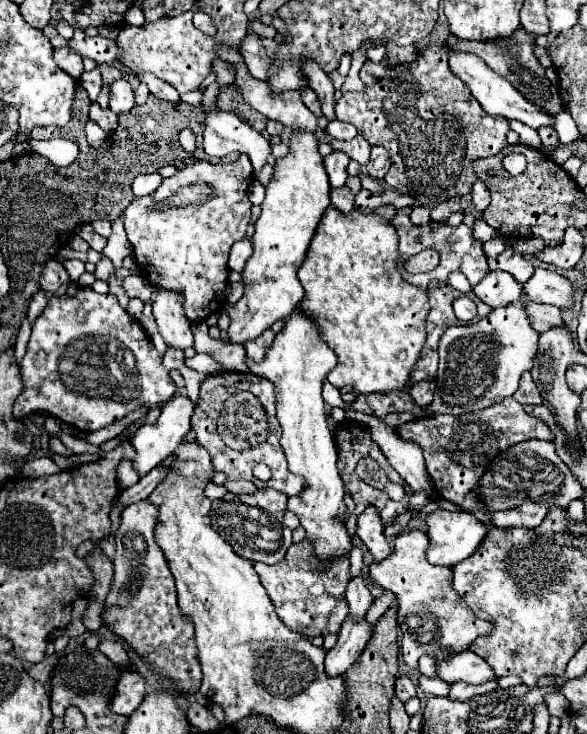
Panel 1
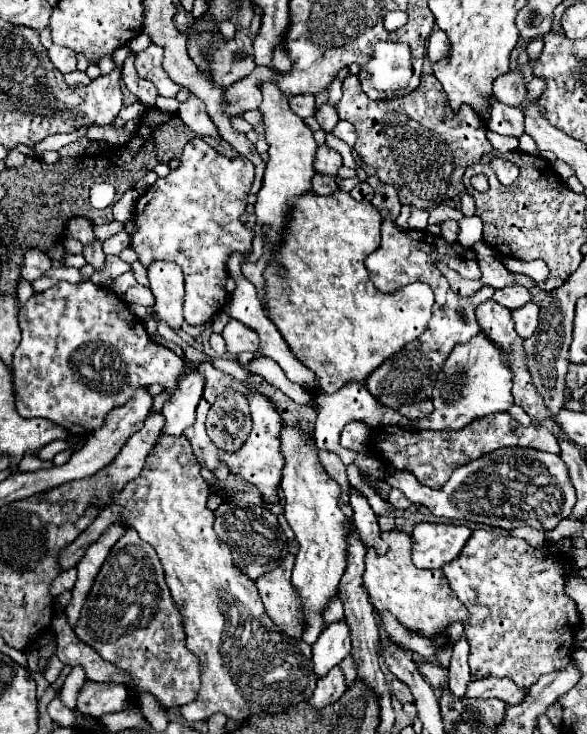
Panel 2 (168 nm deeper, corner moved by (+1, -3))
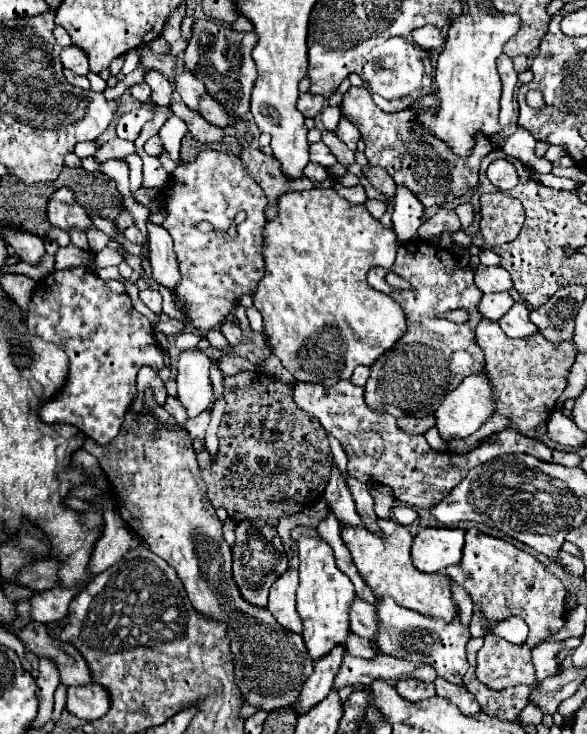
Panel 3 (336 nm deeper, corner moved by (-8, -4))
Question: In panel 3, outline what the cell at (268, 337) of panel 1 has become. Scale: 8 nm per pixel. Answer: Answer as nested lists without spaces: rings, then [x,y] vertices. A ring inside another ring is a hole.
[[[230,320],[224,322],[224,324],[220,326],[220,330],[222,330],[222,334],[226,336],[226,340],[228,340],[232,346],[238,346],[238,344],[242,342],[242,332],[240,332],[240,328],[238,328],[236,324],[232,324]]]

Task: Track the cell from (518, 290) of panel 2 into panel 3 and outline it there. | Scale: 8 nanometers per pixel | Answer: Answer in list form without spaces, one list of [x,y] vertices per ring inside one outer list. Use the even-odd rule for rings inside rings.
[[[500,292],[500,294],[486,294],[480,300],[478,308],[484,318],[500,320],[508,312],[508,308],[512,308],[512,304],[514,304],[514,298],[510,296],[510,292]]]

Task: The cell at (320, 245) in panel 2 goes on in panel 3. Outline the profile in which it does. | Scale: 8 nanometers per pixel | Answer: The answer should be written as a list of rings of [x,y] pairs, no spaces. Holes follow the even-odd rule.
[[[312,188],[312,190],[302,190],[302,192],[286,192],[278,198],[278,216],[266,224],[264,230],[264,238],[266,238],[266,246],[264,246],[264,260],[266,260],[266,272],[264,278],[260,280],[256,292],[254,292],[254,306],[262,312],[264,316],[264,328],[266,328],[266,336],[268,342],[272,346],[272,352],[282,360],[284,368],[294,374],[296,380],[302,382],[312,382],[312,384],[322,384],[322,386],[334,386],[338,380],[348,380],[354,372],[356,366],[372,366],[374,360],[378,360],[378,356],[382,356],[382,352],[390,350],[396,340],[400,340],[400,336],[406,334],[406,316],[402,312],[402,306],[398,302],[394,302],[390,296],[386,296],[384,292],[378,292],[374,288],[370,288],[370,284],[366,284],[366,272],[374,266],[382,266],[382,268],[390,268],[394,264],[396,258],[396,234],[390,228],[384,228],[376,218],[372,218],[372,214],[366,210],[366,206],[362,204],[352,204],[346,198],[338,196],[334,192],[334,188]]]

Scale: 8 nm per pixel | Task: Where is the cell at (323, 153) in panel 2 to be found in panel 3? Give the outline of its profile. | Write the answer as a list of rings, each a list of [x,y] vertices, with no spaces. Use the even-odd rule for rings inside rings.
[[[316,142],[316,144],[310,146],[310,162],[316,162],[316,164],[322,164],[324,168],[330,168],[338,160],[336,160],[336,156],[330,152],[330,148],[324,142]]]

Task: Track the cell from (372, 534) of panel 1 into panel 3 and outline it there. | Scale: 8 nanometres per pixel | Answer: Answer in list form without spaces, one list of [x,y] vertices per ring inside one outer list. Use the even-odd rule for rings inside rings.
[[[348,478],[348,486],[350,486],[350,492],[352,492],[352,498],[356,502],[356,510],[364,522],[364,526],[376,534],[376,536],[384,536],[378,528],[378,516],[374,512],[374,498],[368,490],[366,484],[362,484],[360,480],[354,480],[354,478]]]

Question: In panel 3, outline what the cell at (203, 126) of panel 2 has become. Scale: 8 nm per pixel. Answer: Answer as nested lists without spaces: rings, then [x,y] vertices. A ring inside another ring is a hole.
[[[184,70],[182,74],[178,74],[176,78],[174,78],[174,88],[176,88],[176,92],[180,94],[180,98],[182,98],[182,102],[192,110],[192,112],[196,112],[198,114],[198,100],[206,94],[206,86],[196,78],[196,76],[192,76],[192,72],[188,72],[188,70]]]

